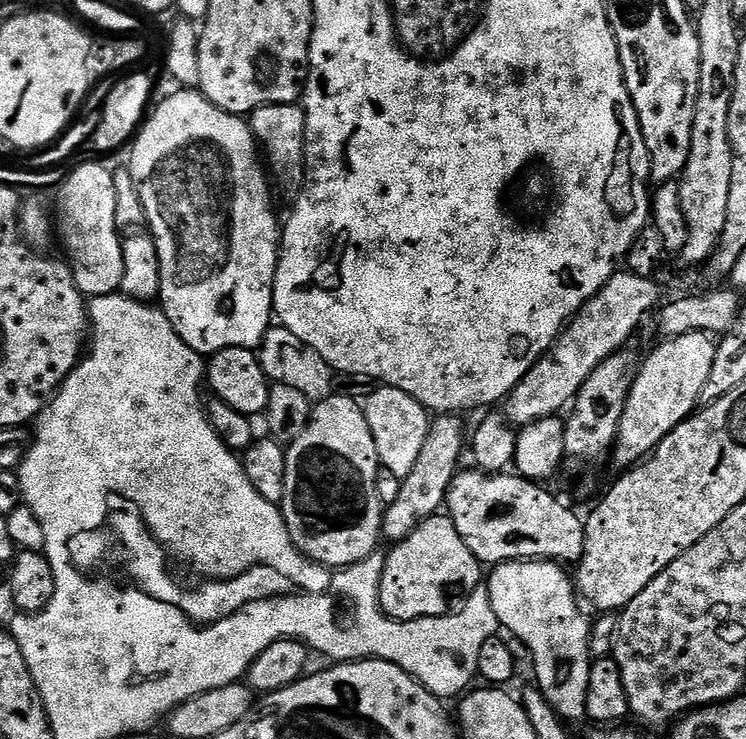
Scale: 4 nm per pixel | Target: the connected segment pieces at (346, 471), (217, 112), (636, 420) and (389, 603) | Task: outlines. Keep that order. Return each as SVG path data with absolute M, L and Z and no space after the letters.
M333 394L319 401L312 409L312 417L306 426L306 430L292 444L286 448L286 494L284 501L278 506L284 514L286 530L294 542L294 546L307 558L316 564L321 564L323 568L339 570L348 568L352 564L362 562L367 556L373 555L377 551L376 543L381 543L382 529L384 527L384 508L378 498L378 474L380 473L380 459L378 450L374 446L374 434L370 434L370 422L366 422L361 401L351 400L348 396Z
M199 90L176 91L180 92L166 97L157 108L155 105L147 119L141 123L130 144L132 157L126 161L126 167L138 186L138 194L142 198L142 206L146 210L146 224L150 229L150 235L158 246L158 262L162 274L158 304L166 314L166 318L174 326L176 333L182 338L182 342L186 342L186 346L190 346L195 352L211 354L227 348L256 350L264 341L264 335L274 324L272 299L274 298L276 267L280 261L282 224L279 219L276 221L276 208L272 205L273 185L270 183L270 176L266 171L261 149L256 143L256 135L252 132L252 125L245 117L235 116L218 106L214 106L214 102L207 100L203 92Z
M691 332L660 343L664 344L643 357L624 407L614 445L614 460L616 456L623 466L635 466L651 456L666 434L697 411L702 386L706 386L714 366L717 341L709 333Z
M437 514L423 520L405 540L397 540L391 545L392 553L384 556L384 573L380 583L380 609L392 620L417 620L427 616L449 615L453 607L452 599L467 597L482 584L482 565L470 546L462 542L462 534L454 526L447 514Z

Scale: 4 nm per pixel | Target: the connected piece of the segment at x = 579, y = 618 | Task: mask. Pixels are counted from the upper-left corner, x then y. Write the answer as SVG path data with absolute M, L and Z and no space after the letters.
M511 560L505 564L495 565L495 567L489 571L492 572L489 576L487 573L486 587L490 594L490 606L494 606L494 614L498 618L500 628L503 629L503 631L508 631L509 634L507 633L507 635L509 637L517 636L517 638L528 647L528 652L532 655L532 668L536 671L536 680L534 680L535 687L540 689L541 694L546 698L546 702L550 702L550 706L559 714L561 720L573 722L572 720L583 721L586 717L586 686L590 686L590 670L592 669L594 656L593 653L591 654L592 624L588 621L587 614L580 609L581 601L578 599L578 589L570 572L567 572L564 568L567 567L565 567L563 563L553 562L551 560Z

